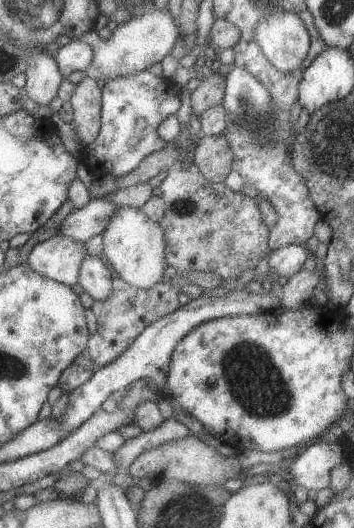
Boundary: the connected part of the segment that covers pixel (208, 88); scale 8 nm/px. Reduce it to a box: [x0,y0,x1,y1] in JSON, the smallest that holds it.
[190,72,225,116]

